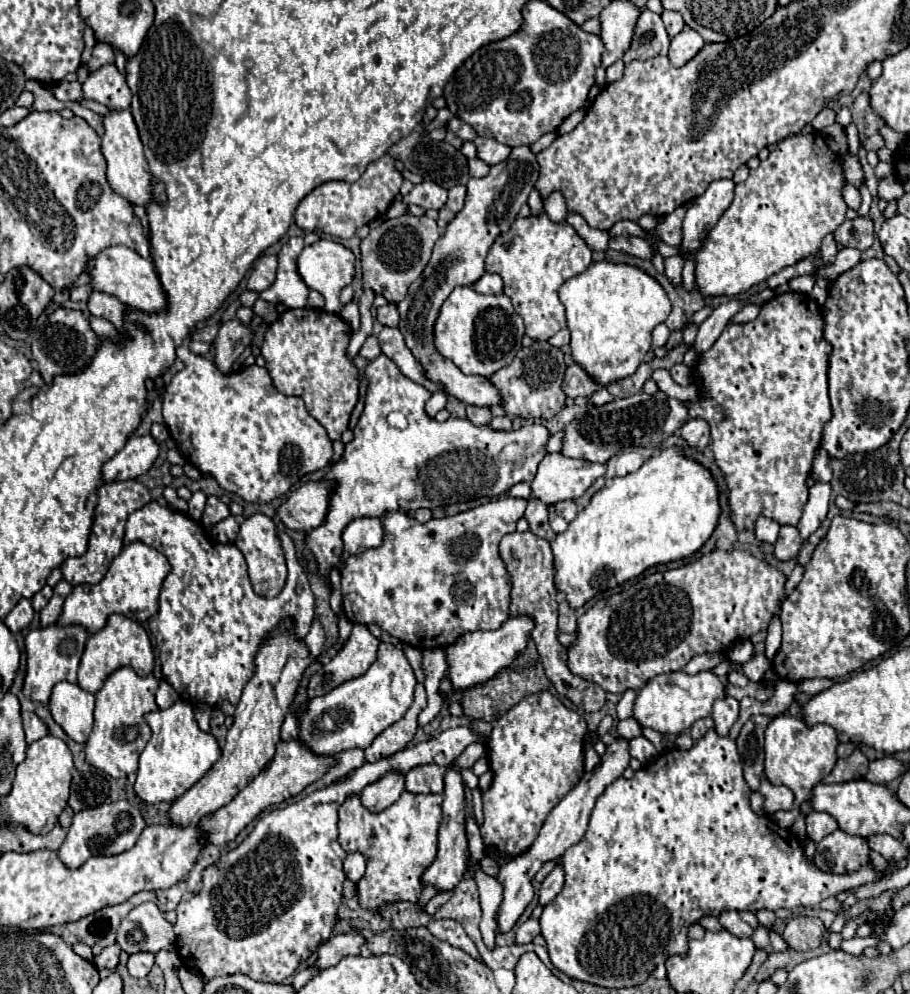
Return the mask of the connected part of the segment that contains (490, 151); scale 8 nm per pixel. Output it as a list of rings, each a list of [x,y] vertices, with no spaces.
[[[477,136],[475,138],[475,146],[477,146],[477,156],[483,162],[487,162],[489,166],[495,166],[497,162],[503,162],[511,154],[511,148],[501,144],[501,142],[497,142],[495,138],[481,138],[481,136]]]

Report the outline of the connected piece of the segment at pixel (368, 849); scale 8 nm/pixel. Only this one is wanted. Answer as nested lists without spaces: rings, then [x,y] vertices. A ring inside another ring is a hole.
[[[403,792],[401,798],[385,808],[383,812],[371,814],[361,806],[361,800],[357,796],[347,798],[339,806],[339,842],[343,850],[347,852],[363,852],[367,856],[367,872],[365,876],[357,882],[357,894],[359,902],[363,908],[379,908],[385,906],[387,902],[399,902],[399,900],[409,900],[415,902],[417,890],[421,890],[421,874],[425,868],[431,866],[431,862],[437,856],[437,830],[441,824],[441,794],[429,794],[429,796],[417,796],[413,792]],[[421,798],[425,800],[423,804],[429,806],[429,820],[419,820],[419,802]]]

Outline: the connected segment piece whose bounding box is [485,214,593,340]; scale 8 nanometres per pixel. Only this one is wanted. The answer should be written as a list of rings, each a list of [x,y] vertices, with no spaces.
[[[531,214],[527,218],[515,218],[513,226],[495,238],[485,268],[503,278],[503,292],[523,318],[525,334],[533,340],[549,340],[559,330],[567,328],[565,306],[557,292],[563,282],[581,274],[593,262],[591,254],[585,240],[567,222],[553,222],[547,214]]]

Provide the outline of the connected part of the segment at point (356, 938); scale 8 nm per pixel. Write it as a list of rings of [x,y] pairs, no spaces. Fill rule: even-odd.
[[[349,932],[349,934],[339,934],[339,936],[331,936],[327,942],[323,942],[319,948],[317,948],[317,958],[315,962],[311,962],[313,968],[317,970],[325,970],[329,966],[335,966],[343,956],[349,956],[349,954],[359,954],[361,946],[363,946],[363,938],[355,932]]]

